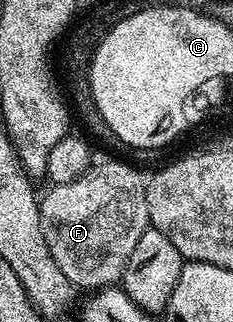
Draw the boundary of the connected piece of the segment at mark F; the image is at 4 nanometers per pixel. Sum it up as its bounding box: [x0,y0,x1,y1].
[38,160,150,290]

